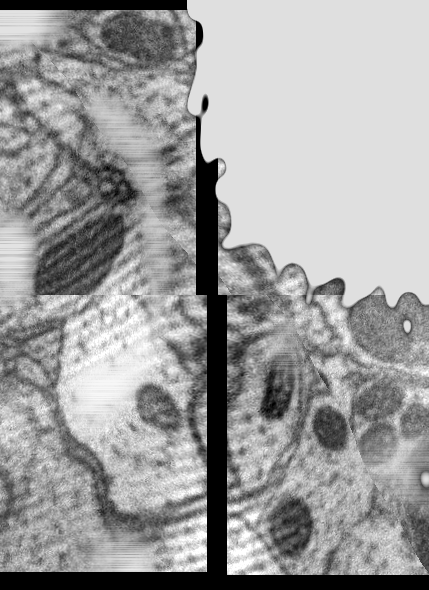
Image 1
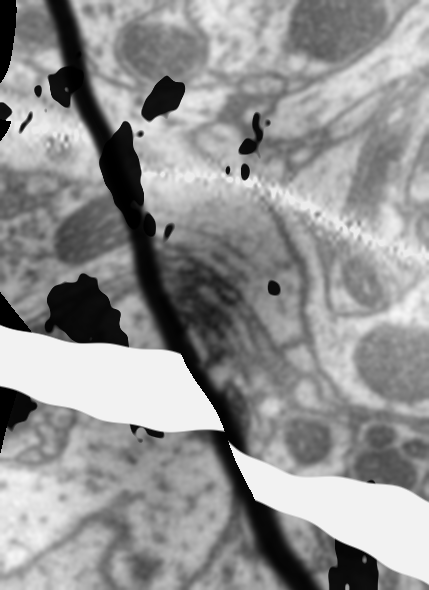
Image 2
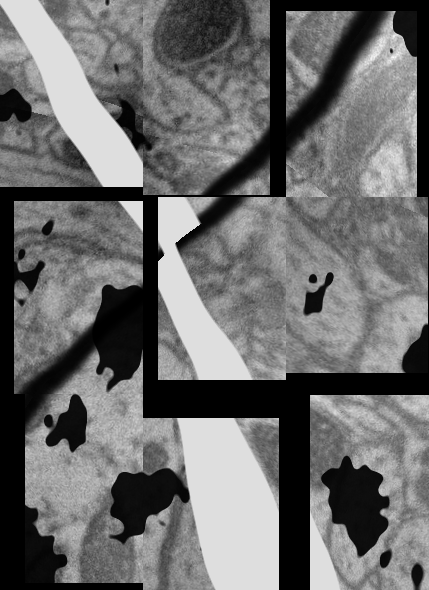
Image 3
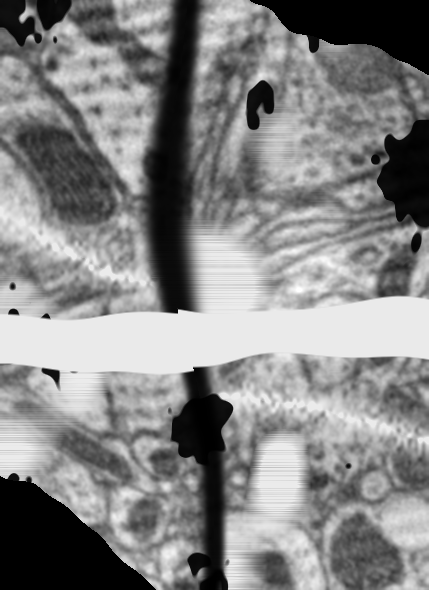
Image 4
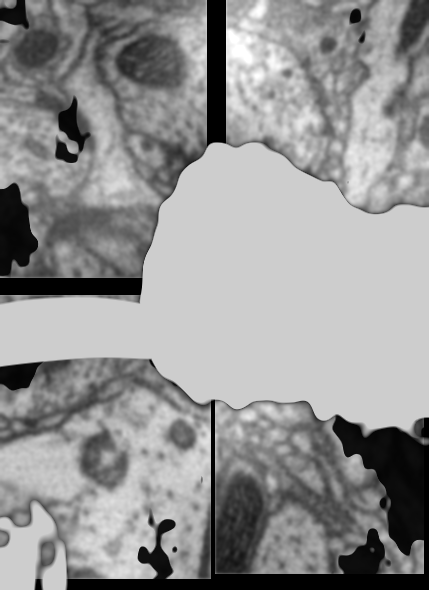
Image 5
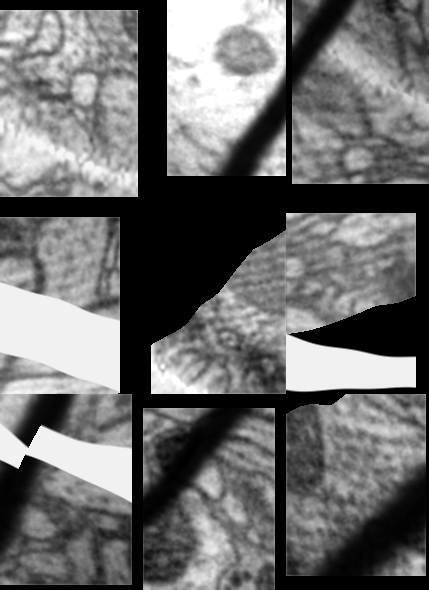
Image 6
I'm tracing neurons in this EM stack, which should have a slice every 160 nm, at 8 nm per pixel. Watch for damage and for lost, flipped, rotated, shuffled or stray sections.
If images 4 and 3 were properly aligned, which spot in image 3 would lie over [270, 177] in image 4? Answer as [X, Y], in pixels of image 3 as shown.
[105, 276]

